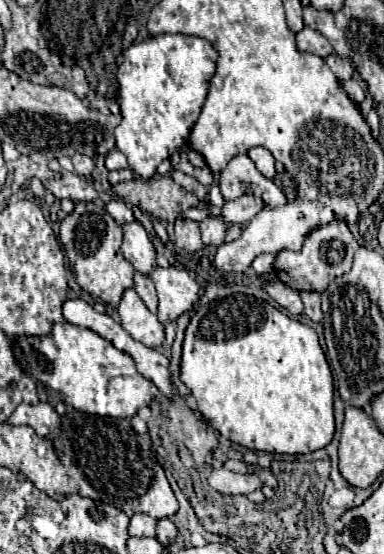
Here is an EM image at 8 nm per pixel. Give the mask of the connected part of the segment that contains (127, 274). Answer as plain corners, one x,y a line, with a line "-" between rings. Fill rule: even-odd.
97,197
89,203
77,203
73,213
69,213
61,221
59,243
71,263
77,283
85,289
95,301
117,307
123,291
133,287
133,265
119,253
119,245
123,239
123,229
115,223
115,219
107,213
105,203

